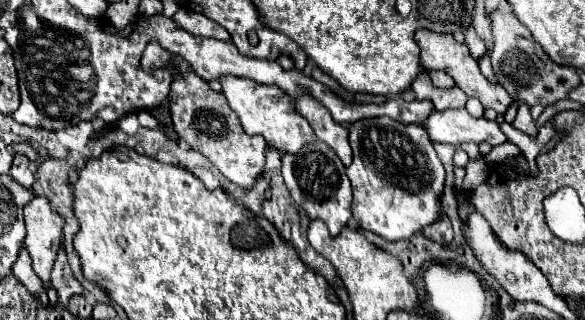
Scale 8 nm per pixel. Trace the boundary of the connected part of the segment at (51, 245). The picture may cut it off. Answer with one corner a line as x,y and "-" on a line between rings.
34,196
24,206
26,236
22,246
32,258
32,268
38,278
48,286
54,258
62,244
62,218
50,212
50,204
44,196

